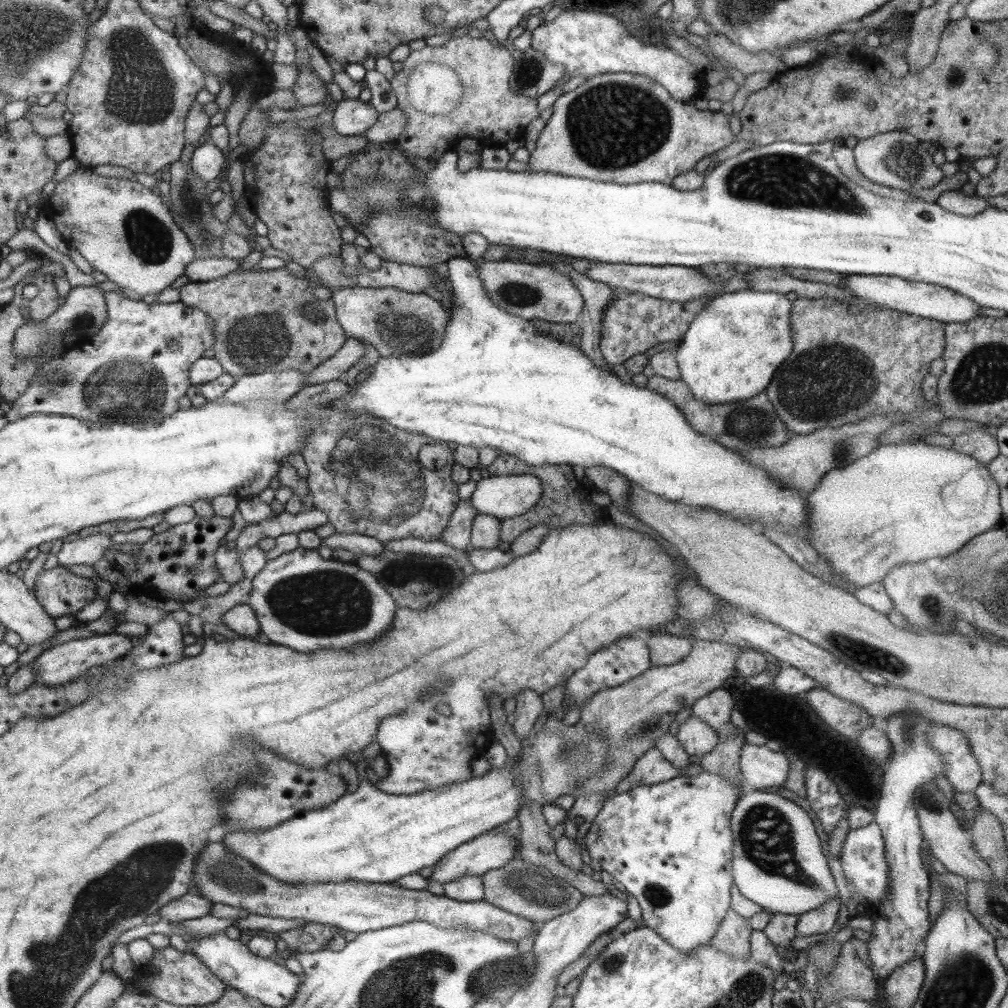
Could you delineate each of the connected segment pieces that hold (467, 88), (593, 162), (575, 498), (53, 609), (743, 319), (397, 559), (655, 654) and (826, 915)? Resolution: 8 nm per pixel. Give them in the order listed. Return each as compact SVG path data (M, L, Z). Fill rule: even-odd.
M463 35L452 38L441 46L426 45L420 50L411 51L403 62L403 68L390 80L392 88L397 96L397 107L406 114L406 127L395 140L404 150L408 150L414 157L429 159L437 162L443 154L456 145L450 142L459 141L464 137L481 139L482 132L486 128L492 128L492 137L498 145L518 139L526 131L526 127L532 120L540 116L538 101L516 94L508 85L515 58L510 51L502 46L494 46L485 37L473 38ZM422 62L438 62L452 67L462 85L464 96L462 102L446 115L425 114L418 111L408 97L407 83L414 68Z
M624 72L597 74L574 90L560 95L552 107L553 114L536 140L536 150L530 154L528 169L534 172L616 184L662 182L671 185L676 176L694 169L702 158L735 141L728 122L729 115L720 110L700 110L695 103L677 101L668 89L646 75Z
M499 453L498 458L486 467L490 475L532 474L540 478L542 487L544 487L542 500L528 512L500 522L500 540L502 542L512 542L517 536L532 527L564 528L570 524L596 525L607 520L607 508L594 504L591 498L592 489L583 486L576 480L572 468L568 464L528 466L516 456Z
M57 565L43 570L36 578L33 591L38 602L53 619L76 615L96 598L96 582L72 573L68 567Z
M746 289L715 296L674 350L680 380L705 404L726 404L760 394L774 378L774 370L792 354L792 306L785 294L772 291Z
M384 549L376 556L360 553L356 564L362 570L368 570L378 577L378 582L384 585L398 606L416 608L416 610L434 606L438 600L446 598L448 592L452 592L456 586L461 586L465 578L462 571L463 563L448 556L428 556L428 554L410 554Z
M653 634L647 641L652 667L668 666L682 660L692 648L692 641L670 634Z
M834 897L833 900L828 900L823 906L800 916L796 926L796 936L812 936L812 934L826 934L830 932L836 922L838 923L840 912L840 898Z

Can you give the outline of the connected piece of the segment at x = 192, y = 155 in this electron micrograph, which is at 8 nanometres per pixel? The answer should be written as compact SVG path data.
M211 140L192 148L188 156L191 170L204 182L214 180L225 169L226 156Z

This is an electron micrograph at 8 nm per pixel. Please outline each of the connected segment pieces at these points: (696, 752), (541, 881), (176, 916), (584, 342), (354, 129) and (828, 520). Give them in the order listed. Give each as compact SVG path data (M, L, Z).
M690 715L690 717L679 726L676 737L689 756L701 757L712 751L719 741L719 734L702 719Z
M516 857L506 867L490 870L481 876L485 892L483 900L511 914L533 921L546 923L578 907L585 895L567 881L552 875L544 866L530 865Z
M188 892L176 901L168 902L162 906L162 909L157 913L161 918L166 918L170 922L180 922L210 915L212 908L213 903L210 900Z
M552 260L550 267L570 275L572 283L581 292L584 304L578 323L581 327L582 337L580 348L588 356L595 366L605 368L609 374L614 374L612 366L605 362L604 355L600 352L600 322L604 316L604 310L608 302L616 300L618 289L596 282L572 268L572 264L566 264L562 260Z
M341 98L334 110L333 127L342 136L362 135L377 120L379 112L361 99Z
M928 442L880 445L856 462L824 474L816 490L806 498L809 503L806 541L814 544L818 555L832 567L834 575L844 577L858 587L882 582L896 565L954 555L970 539L995 529L1003 520L1000 489L987 465L955 448Z

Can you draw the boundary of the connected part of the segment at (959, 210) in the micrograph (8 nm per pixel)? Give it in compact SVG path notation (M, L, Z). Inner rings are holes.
M966 190L945 191L935 200L938 206L942 206L948 212L960 214L960 216L976 216L980 212L992 206L986 197L978 197Z

